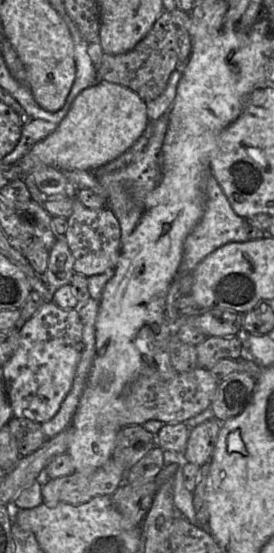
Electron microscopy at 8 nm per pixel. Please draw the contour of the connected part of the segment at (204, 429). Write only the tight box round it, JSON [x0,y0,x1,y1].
[183,418,221,467]

